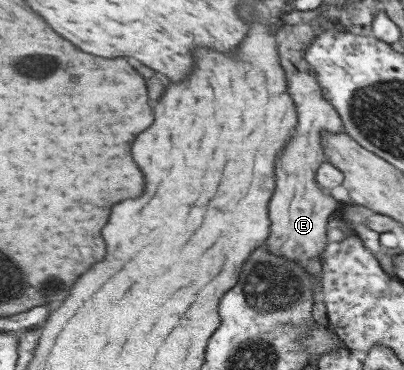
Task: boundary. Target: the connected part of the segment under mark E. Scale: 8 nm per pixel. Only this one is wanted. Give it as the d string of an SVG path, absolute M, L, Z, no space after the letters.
M299 24L287 28L281 34L287 36L281 44L281 66L285 68L289 80L289 96L293 96L293 104L297 104L297 132L290 136L285 152L281 152L281 160L277 160L277 188L268 203L268 219L272 220L272 228L264 248L271 254L305 266L307 260L323 253L325 224L329 214L337 208L337 202L333 204L333 198L325 196L317 188L313 176L319 170L317 166L323 162L321 145L324 133L333 134L343 130L343 122L329 101L325 106L318 80L311 74L311 65L307 66L301 58L307 44L299 44Z

